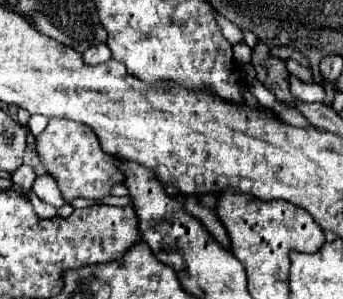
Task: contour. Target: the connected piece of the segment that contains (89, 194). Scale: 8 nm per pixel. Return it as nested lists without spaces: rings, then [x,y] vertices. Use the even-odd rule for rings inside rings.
[[[58,118],[50,120],[44,132],[36,136],[36,152],[46,172],[58,182],[66,202],[72,202],[76,198],[102,200],[110,194],[112,186],[124,184],[126,180],[126,174],[120,170],[122,162],[102,152],[98,138],[90,128],[86,128],[86,124]]]

